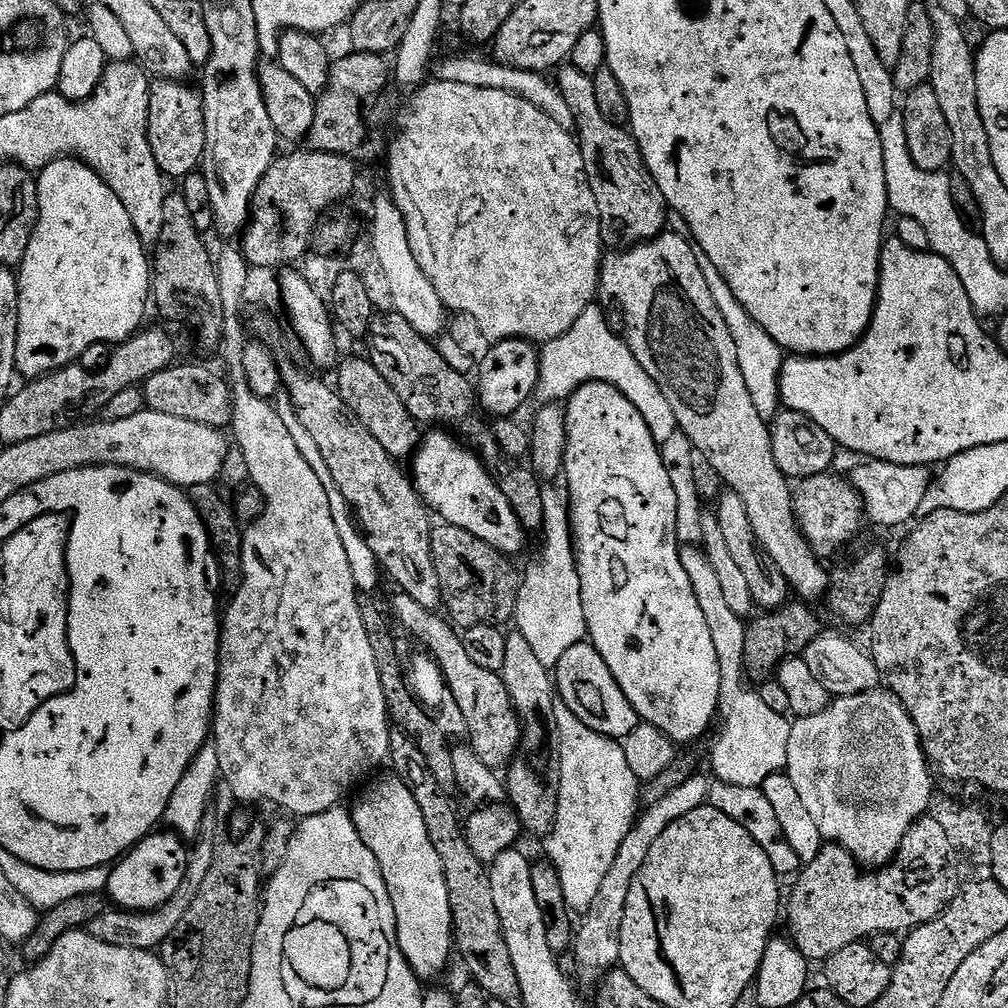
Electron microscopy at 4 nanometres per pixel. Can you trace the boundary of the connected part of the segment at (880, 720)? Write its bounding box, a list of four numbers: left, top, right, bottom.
[786,690,934,866]

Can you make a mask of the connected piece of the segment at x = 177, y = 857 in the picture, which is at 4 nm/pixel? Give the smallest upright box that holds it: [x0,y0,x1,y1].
[106,830,189,912]

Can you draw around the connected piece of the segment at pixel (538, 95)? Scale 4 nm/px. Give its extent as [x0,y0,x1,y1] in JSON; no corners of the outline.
[430,56,576,133]

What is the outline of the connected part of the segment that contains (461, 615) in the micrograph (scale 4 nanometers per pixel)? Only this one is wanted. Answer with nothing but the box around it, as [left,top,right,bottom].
[432,523,521,630]

